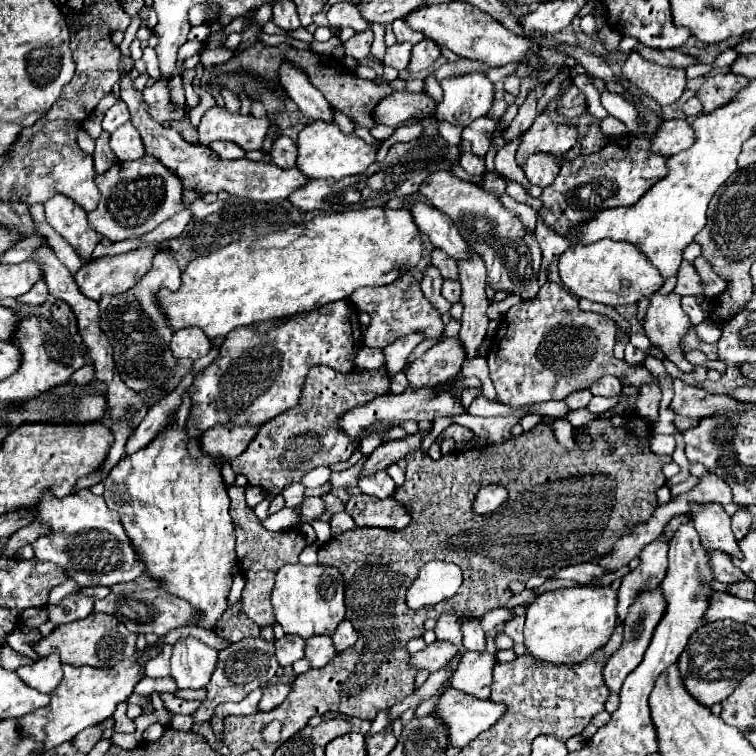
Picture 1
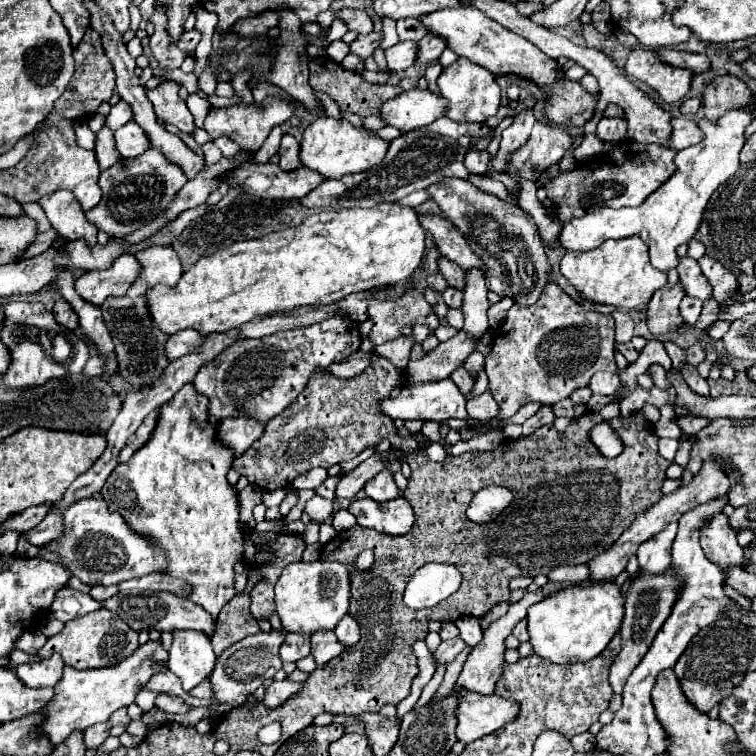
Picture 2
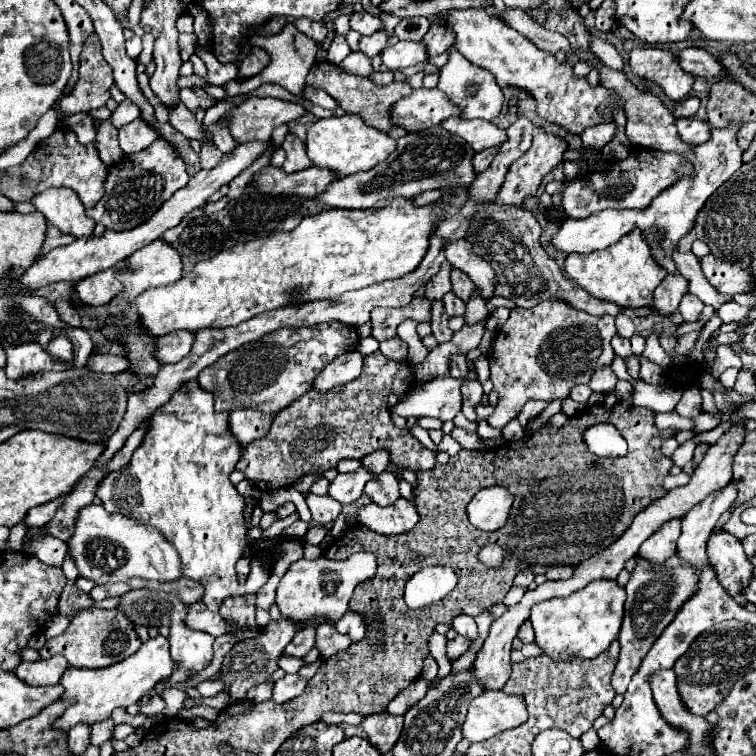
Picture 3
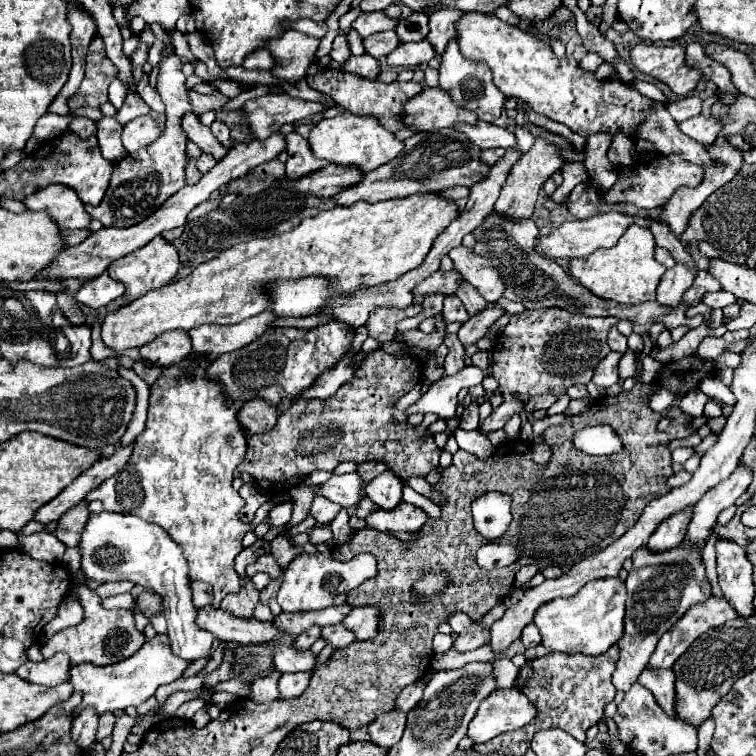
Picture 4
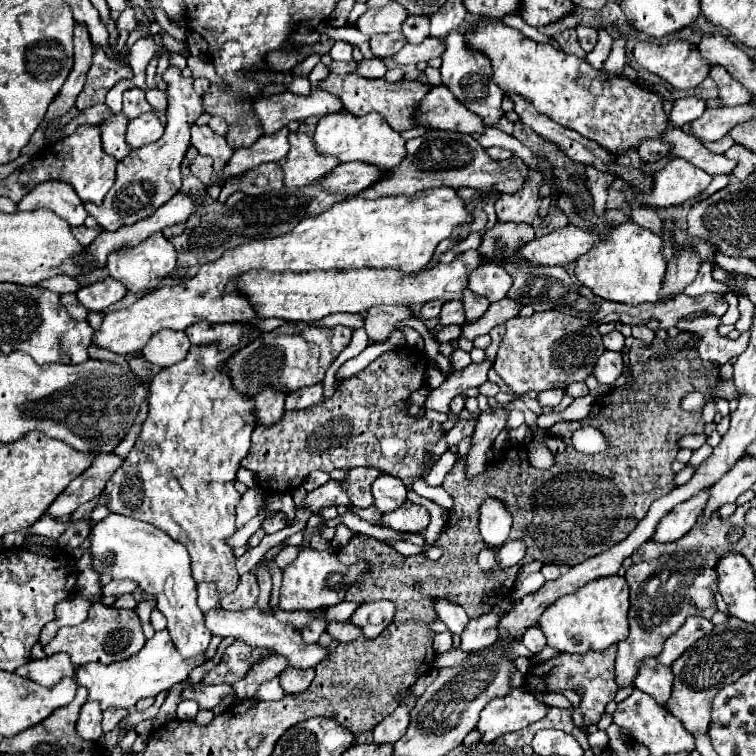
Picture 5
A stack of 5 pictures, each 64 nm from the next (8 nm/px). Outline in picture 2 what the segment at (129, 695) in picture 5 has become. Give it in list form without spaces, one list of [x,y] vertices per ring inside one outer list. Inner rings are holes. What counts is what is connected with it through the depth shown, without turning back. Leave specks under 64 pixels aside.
[[[148,640],[144,646],[138,646],[132,656],[128,656],[126,660],[110,668],[76,670],[72,666],[64,666],[64,676],[54,686],[56,696],[42,708],[44,718],[40,724],[40,732],[50,738],[52,746],[58,746],[76,730],[88,728],[98,722],[108,722],[112,712],[116,712],[118,708],[130,706],[134,702],[134,696],[154,674],[152,664],[166,662],[166,660],[168,660],[168,652],[162,648],[160,640],[156,642]]]

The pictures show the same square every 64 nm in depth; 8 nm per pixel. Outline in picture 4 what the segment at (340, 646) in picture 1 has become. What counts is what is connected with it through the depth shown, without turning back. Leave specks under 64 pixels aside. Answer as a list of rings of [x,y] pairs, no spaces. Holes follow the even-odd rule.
[[[352,608],[350,614],[342,620],[342,624],[354,632],[356,640],[370,640],[376,636],[378,630],[378,616],[376,608]]]

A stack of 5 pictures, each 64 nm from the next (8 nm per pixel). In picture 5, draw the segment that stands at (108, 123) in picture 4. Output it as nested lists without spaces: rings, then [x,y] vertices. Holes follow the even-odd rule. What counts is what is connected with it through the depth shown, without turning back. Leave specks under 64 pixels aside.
[[[112,114],[100,124],[102,148],[116,160],[122,160],[130,152],[130,146],[124,140],[126,126],[128,126],[128,120],[122,114]]]

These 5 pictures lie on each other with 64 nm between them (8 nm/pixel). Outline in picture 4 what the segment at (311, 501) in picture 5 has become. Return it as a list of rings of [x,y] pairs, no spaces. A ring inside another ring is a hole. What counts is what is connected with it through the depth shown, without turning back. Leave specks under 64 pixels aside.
[[[358,472],[352,474],[342,474],[342,476],[332,476],[328,482],[324,482],[316,494],[344,506],[350,508],[354,504],[358,504],[360,500],[360,490],[362,490],[362,478]]]

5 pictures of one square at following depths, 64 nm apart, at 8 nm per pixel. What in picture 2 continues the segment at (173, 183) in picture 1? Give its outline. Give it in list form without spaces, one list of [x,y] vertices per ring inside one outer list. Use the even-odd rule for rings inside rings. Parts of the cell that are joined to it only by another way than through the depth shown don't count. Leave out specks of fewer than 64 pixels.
[[[150,148],[134,160],[120,160],[112,168],[104,170],[98,184],[102,188],[102,200],[98,206],[86,212],[86,218],[112,238],[128,236],[128,232],[136,232],[136,228],[156,220],[156,216],[168,208],[172,196],[176,196],[176,192],[180,192],[180,188],[186,184],[186,178],[176,164],[168,164],[168,160],[158,150]]]

